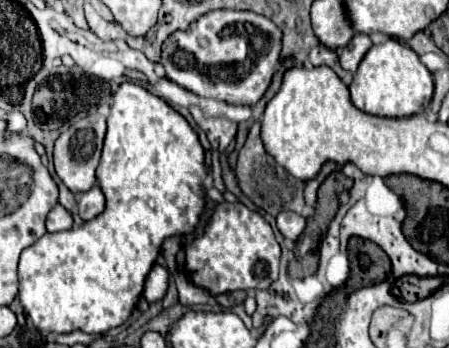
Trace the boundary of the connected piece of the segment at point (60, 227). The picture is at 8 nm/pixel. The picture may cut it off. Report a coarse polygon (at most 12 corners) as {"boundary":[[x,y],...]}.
{"boundary":[[55,205],[45,223],[49,233],[67,231],[71,215]]}

